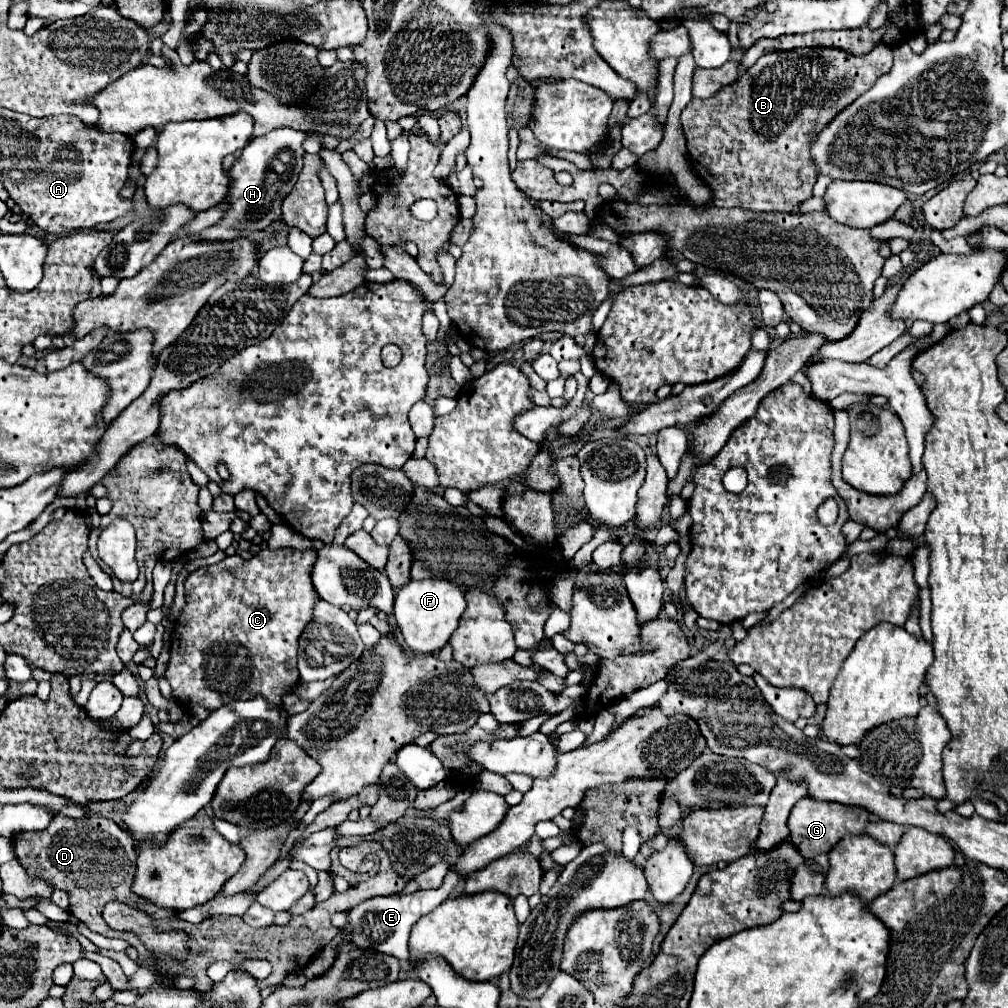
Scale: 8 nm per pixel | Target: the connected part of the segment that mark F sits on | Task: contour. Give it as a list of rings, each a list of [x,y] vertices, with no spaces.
[[[444,579],[410,581],[398,591],[394,599],[394,617],[404,637],[404,643],[410,651],[422,653],[422,655],[436,653],[448,643],[450,635],[458,627],[458,619],[464,613],[464,609],[466,609],[464,589],[454,587]]]

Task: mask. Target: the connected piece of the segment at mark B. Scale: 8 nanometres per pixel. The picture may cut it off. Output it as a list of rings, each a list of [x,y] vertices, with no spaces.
[[[878,43],[866,55],[852,55],[836,47],[810,47],[792,51],[774,51],[762,55],[746,69],[736,83],[722,87],[708,99],[690,101],[682,115],[682,131],[696,175],[708,183],[716,207],[742,207],[750,211],[796,213],[798,205],[812,195],[818,171],[810,159],[808,143],[838,111],[868,91],[874,81],[890,71],[892,47]]]

